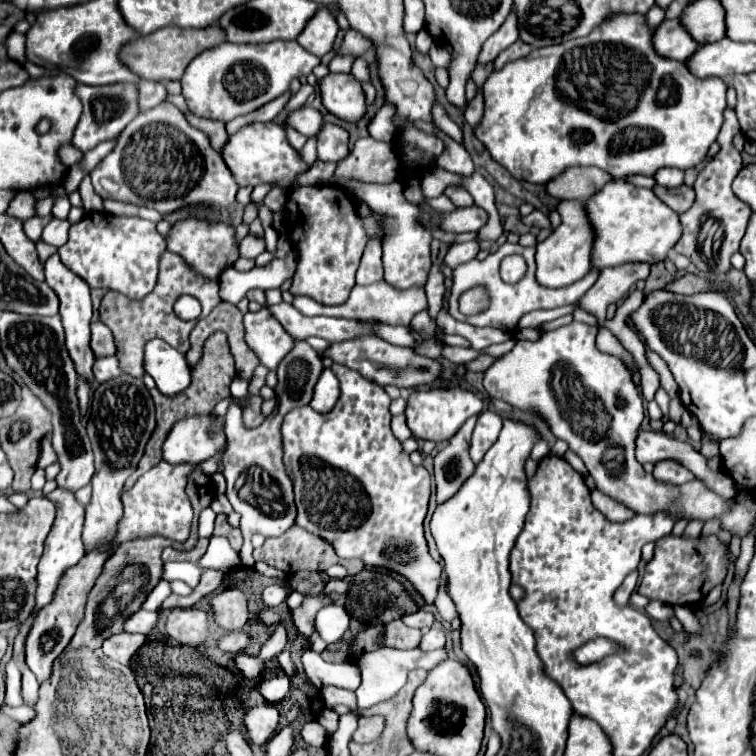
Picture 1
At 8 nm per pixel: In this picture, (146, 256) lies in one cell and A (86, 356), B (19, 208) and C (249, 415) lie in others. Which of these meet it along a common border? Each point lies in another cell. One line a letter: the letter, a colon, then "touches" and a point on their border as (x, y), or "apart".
A: touches (73, 271)
B: apart
C: apart

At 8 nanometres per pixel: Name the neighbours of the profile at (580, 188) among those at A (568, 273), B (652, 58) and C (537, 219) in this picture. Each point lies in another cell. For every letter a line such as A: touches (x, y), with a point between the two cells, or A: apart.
A: touches (571, 199)
B: touches (581, 166)
C: apart

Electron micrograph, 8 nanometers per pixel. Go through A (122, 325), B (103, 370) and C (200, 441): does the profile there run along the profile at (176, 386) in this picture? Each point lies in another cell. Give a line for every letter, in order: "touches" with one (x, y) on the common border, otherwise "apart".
A: touches (161, 339)
B: apart
C: apart

